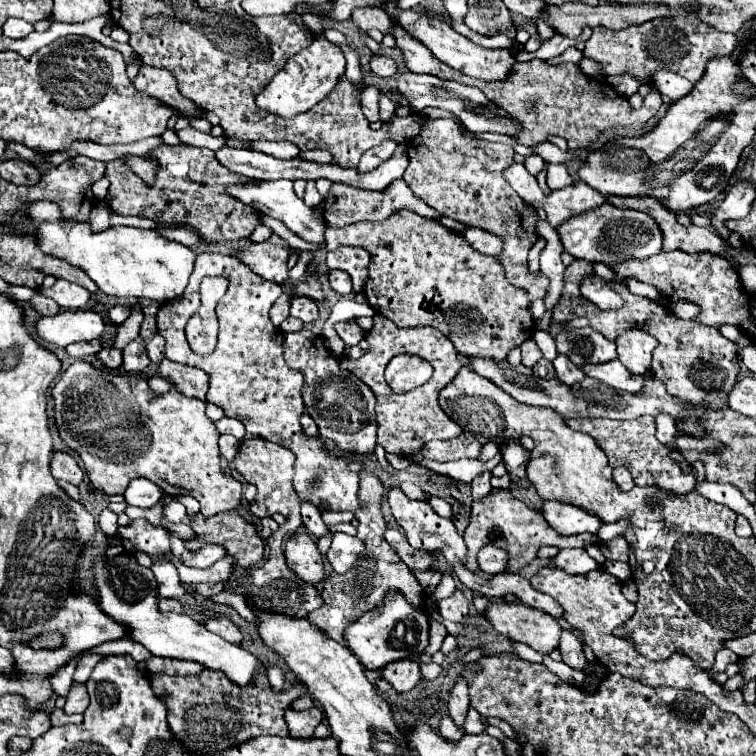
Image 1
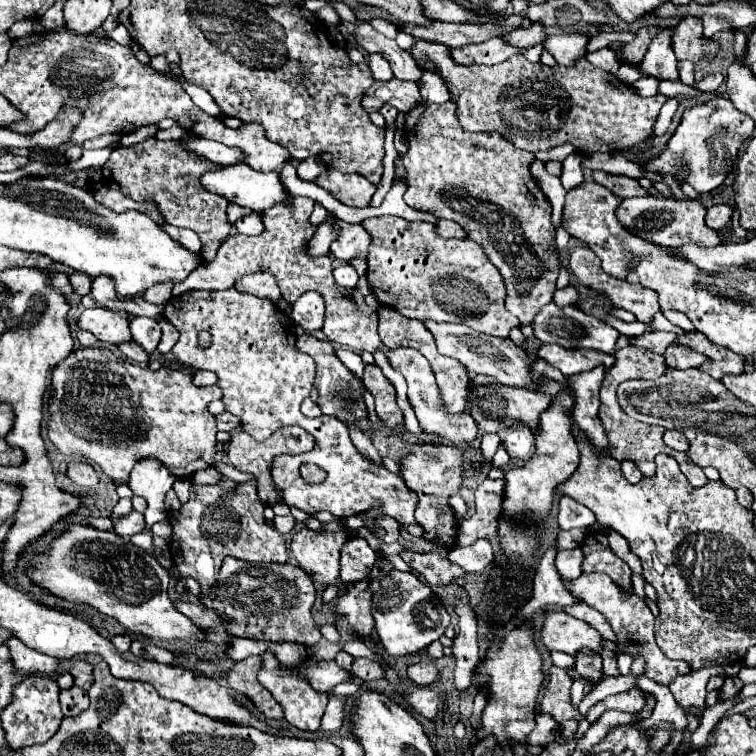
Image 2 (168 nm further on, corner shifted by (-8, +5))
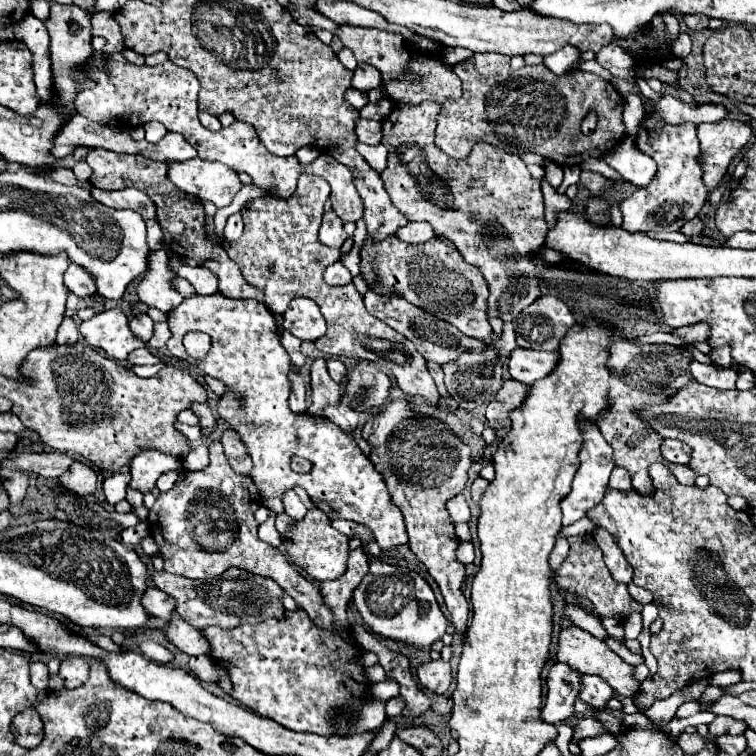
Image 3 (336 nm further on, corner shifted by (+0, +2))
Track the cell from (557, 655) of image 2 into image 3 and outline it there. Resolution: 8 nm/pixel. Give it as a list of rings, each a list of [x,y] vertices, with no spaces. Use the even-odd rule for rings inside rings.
[[[555,662],[549,670],[547,688],[547,702],[543,706],[541,718],[549,724],[567,720],[573,714],[575,700],[581,692],[581,672],[569,668],[565,662]]]

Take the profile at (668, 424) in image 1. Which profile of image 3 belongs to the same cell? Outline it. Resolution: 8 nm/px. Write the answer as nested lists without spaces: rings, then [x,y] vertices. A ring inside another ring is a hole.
[[[663,440],[661,444],[661,454],[667,462],[675,462],[675,464],[689,464],[689,456],[691,456],[691,448],[685,442],[679,440]]]

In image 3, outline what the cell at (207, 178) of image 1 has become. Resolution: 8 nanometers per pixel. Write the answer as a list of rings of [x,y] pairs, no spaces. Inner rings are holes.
[[[91,150],[85,158],[85,162],[91,166],[93,174],[89,178],[89,182],[95,188],[101,190],[121,190],[123,186],[135,186],[137,190],[145,190],[145,194],[153,200],[155,208],[157,208],[157,220],[159,226],[163,230],[163,244],[165,248],[169,248],[171,254],[181,256],[181,258],[193,258],[197,260],[201,266],[209,268],[213,274],[219,276],[219,290],[229,296],[229,298],[255,298],[255,300],[263,300],[261,290],[249,286],[245,282],[245,278],[241,276],[239,266],[227,256],[227,252],[213,244],[211,240],[207,240],[203,224],[205,224],[205,212],[203,212],[203,204],[199,202],[199,198],[189,196],[185,192],[181,192],[177,186],[173,186],[167,178],[167,166],[163,162],[155,162],[143,156],[133,156],[133,154],[115,154],[109,150]]]

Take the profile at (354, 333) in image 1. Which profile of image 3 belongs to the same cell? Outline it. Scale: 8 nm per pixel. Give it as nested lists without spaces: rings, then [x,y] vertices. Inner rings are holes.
[[[301,174],[299,188],[289,200],[255,198],[241,208],[241,216],[245,222],[243,236],[237,242],[225,242],[225,252],[231,260],[237,262],[247,284],[261,288],[261,292],[265,294],[265,306],[271,312],[281,314],[285,310],[285,304],[289,304],[295,296],[311,298],[321,308],[327,320],[327,332],[315,342],[315,346],[323,354],[377,362],[381,368],[385,368],[385,372],[393,374],[399,388],[409,398],[421,396],[431,406],[437,406],[439,392],[433,384],[433,378],[429,376],[425,358],[417,352],[417,348],[413,348],[413,342],[389,328],[385,322],[371,316],[363,304],[363,294],[357,292],[355,284],[325,284],[325,268],[341,258],[339,249],[323,246],[317,240],[323,206],[329,198],[329,192],[329,184],[319,176],[315,180],[315,176],[311,174]]]

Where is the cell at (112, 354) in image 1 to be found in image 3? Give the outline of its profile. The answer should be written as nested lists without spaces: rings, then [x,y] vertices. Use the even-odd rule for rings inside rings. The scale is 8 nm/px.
[[[141,348],[141,350],[133,350],[127,358],[127,364],[133,366],[133,364],[159,364],[161,360],[157,356],[153,356],[147,348]]]

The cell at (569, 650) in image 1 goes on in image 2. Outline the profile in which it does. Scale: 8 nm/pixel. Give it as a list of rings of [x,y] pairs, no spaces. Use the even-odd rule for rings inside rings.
[[[577,653],[575,655],[575,671],[581,677],[593,679],[597,683],[603,677],[601,675],[601,655],[599,653]]]

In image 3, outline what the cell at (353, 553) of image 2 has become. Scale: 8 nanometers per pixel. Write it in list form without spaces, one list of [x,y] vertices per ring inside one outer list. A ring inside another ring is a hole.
[[[357,548],[349,554],[347,560],[347,572],[333,580],[333,582],[319,582],[319,592],[323,596],[325,606],[331,608],[333,612],[333,630],[323,630],[313,620],[309,614],[301,608],[297,610],[285,610],[285,620],[263,620],[261,624],[247,624],[247,626],[237,626],[231,630],[221,630],[217,626],[209,626],[203,632],[203,636],[211,644],[211,658],[217,666],[229,672],[231,676],[231,698],[237,700],[241,706],[249,708],[251,712],[271,718],[279,724],[283,724],[289,730],[297,732],[309,732],[309,734],[319,734],[319,736],[335,736],[337,732],[337,722],[335,718],[341,714],[351,714],[359,716],[361,712],[361,700],[369,694],[369,678],[365,674],[365,668],[361,664],[363,650],[359,644],[349,636],[341,638],[339,628],[349,630],[349,618],[347,618],[347,604],[353,596],[353,590],[357,584],[363,580],[363,576],[369,572],[369,558],[363,548]]]

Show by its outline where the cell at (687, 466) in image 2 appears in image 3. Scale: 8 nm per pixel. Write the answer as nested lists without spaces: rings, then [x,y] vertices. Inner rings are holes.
[[[627,340],[613,342],[611,346],[611,356],[609,356],[609,372],[611,372],[611,390],[609,390],[609,402],[611,410],[607,416],[601,416],[599,430],[603,438],[609,442],[613,448],[613,462],[615,466],[623,466],[629,470],[633,478],[633,488],[641,496],[653,494],[653,484],[649,478],[649,466],[653,462],[661,462],[665,466],[671,466],[673,476],[677,478],[679,484],[691,486],[695,484],[695,472],[691,468],[679,466],[679,464],[667,464],[661,456],[659,444],[663,438],[645,424],[645,420],[637,414],[637,408],[645,406],[645,400],[663,400],[663,392],[679,392],[685,388],[685,384],[693,382],[689,376],[689,360],[693,360],[693,354],[689,350],[681,350],[669,344],[643,344],[635,346],[629,344]]]

